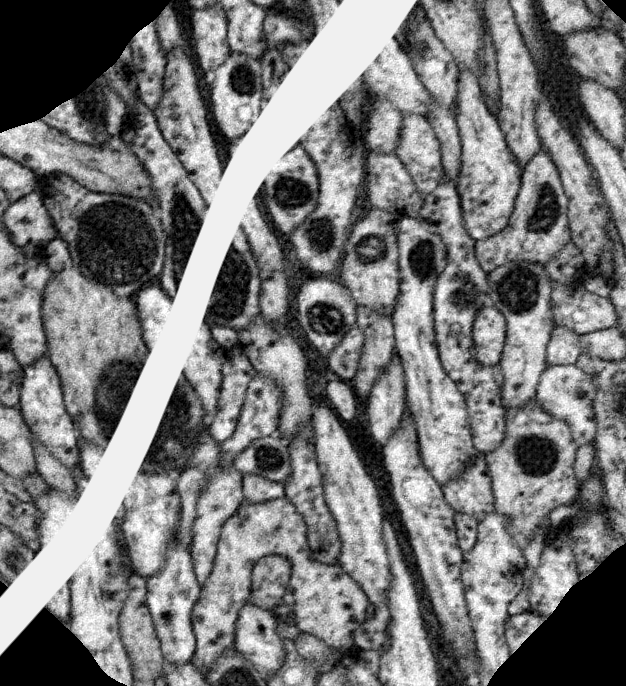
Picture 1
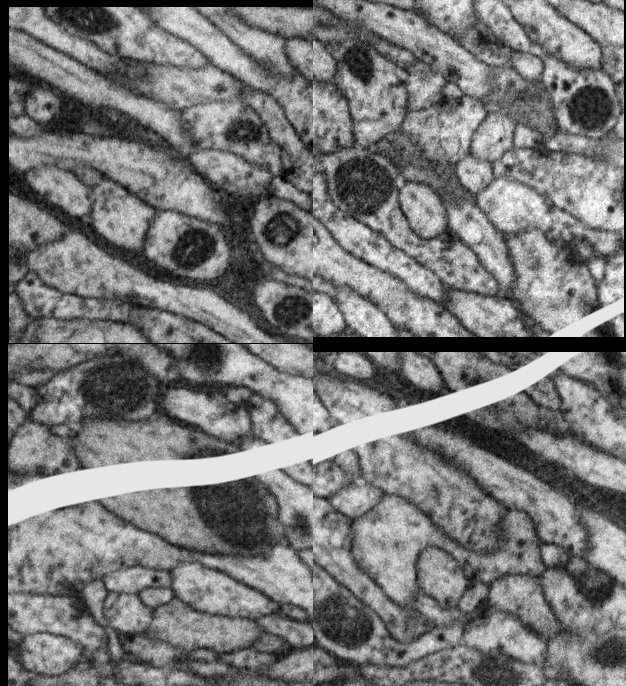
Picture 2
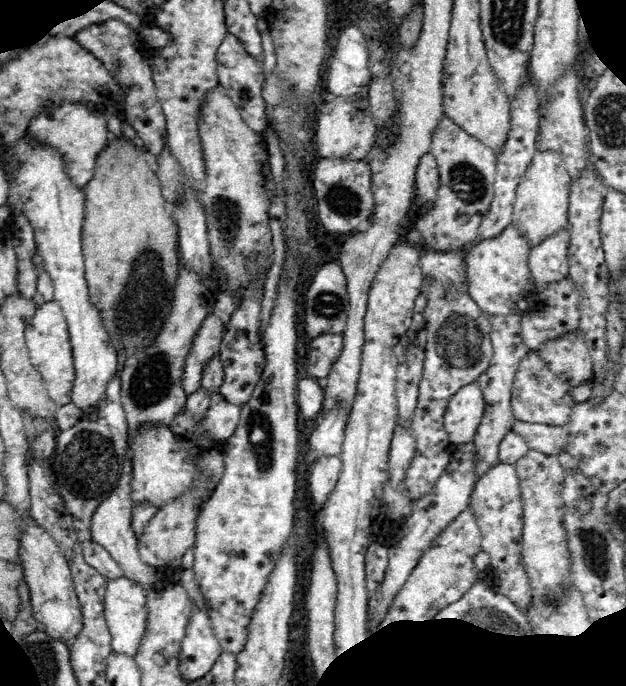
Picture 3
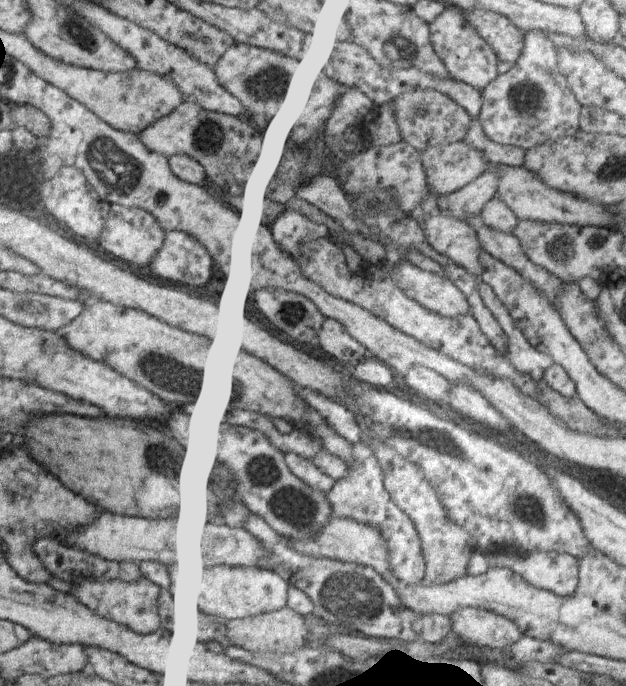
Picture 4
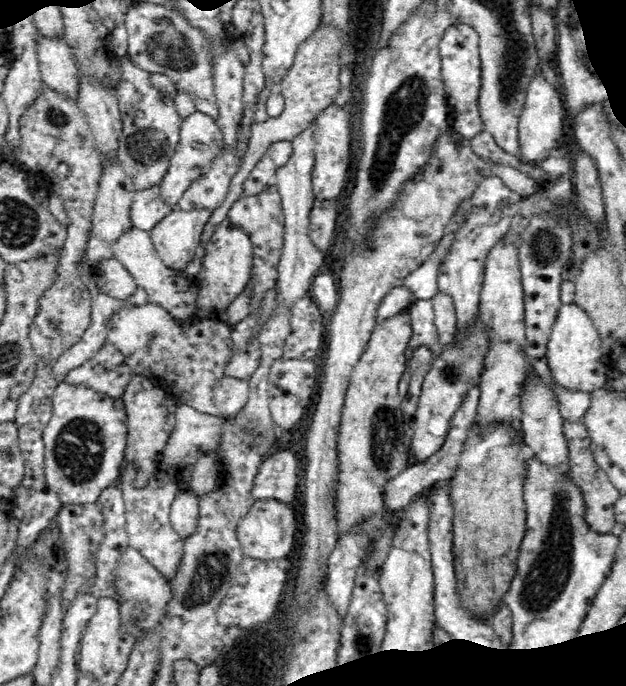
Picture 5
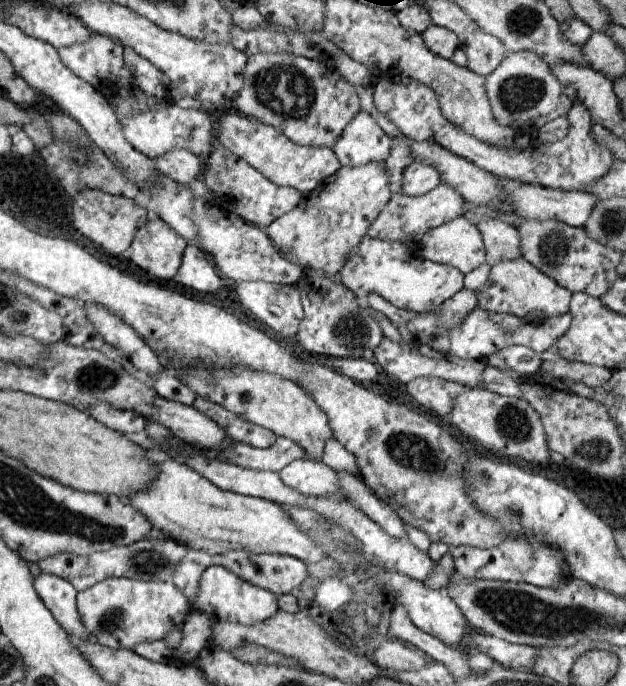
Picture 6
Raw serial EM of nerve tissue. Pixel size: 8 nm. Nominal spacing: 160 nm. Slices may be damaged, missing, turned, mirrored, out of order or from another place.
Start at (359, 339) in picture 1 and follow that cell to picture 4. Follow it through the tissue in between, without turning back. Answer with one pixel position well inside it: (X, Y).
(333, 339)

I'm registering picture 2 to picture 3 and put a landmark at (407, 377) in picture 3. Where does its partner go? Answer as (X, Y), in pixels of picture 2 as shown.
(375, 250)

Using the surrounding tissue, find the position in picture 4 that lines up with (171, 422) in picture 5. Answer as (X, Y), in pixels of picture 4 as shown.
(289, 186)

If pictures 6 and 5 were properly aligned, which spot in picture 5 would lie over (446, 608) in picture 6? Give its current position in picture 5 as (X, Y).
(525, 136)

